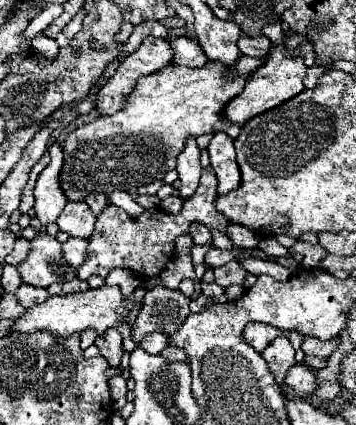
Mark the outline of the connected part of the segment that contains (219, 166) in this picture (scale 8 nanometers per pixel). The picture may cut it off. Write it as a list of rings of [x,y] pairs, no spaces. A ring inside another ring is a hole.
[[[216,132],[208,146],[212,168],[218,176],[218,196],[224,196],[236,188],[240,188],[240,168],[236,162],[234,140],[224,132]]]

